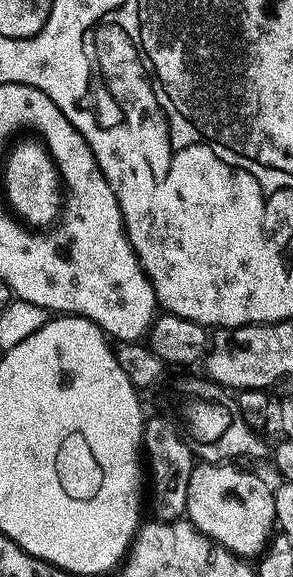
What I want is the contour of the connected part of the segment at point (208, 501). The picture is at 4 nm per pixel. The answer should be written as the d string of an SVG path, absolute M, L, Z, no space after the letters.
M232 463L197 464L190 478L186 517L199 533L205 533L210 540L237 557L248 559L251 553L263 554L269 544L268 536L277 524L275 496L255 472L247 473L236 467Z

